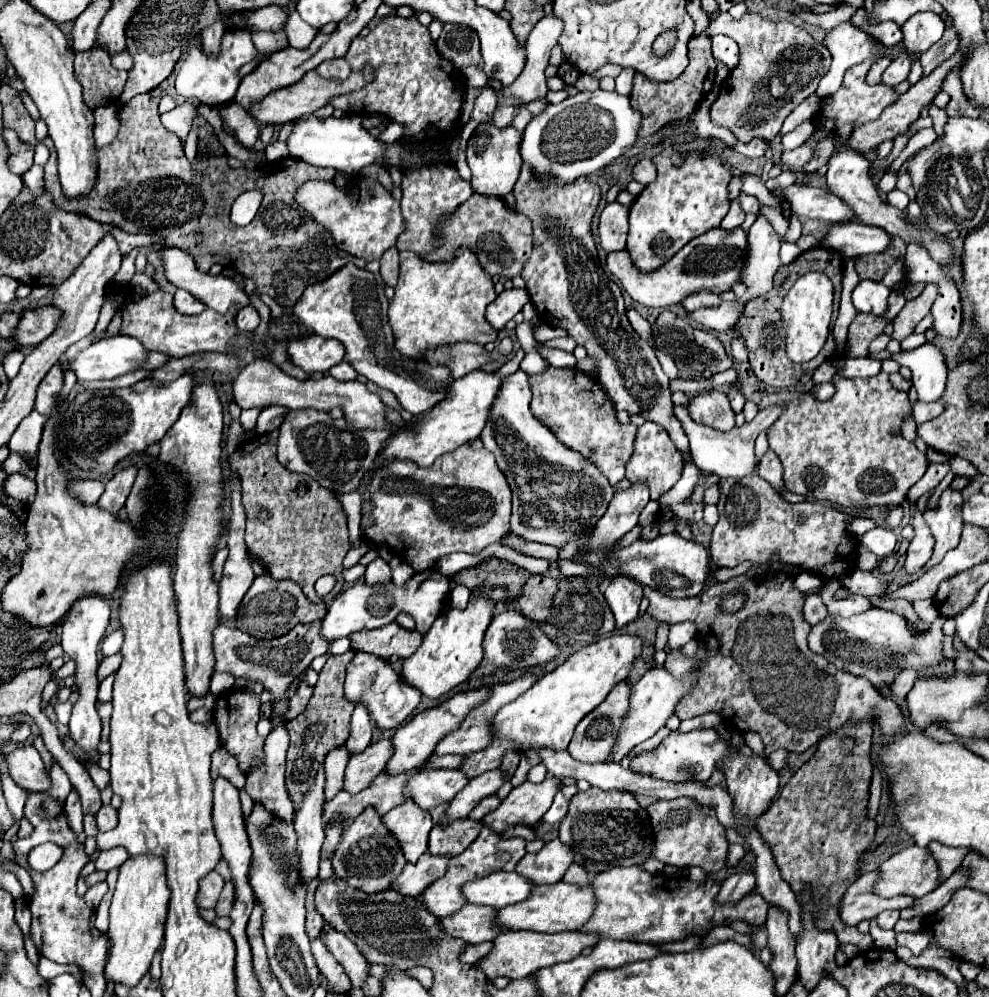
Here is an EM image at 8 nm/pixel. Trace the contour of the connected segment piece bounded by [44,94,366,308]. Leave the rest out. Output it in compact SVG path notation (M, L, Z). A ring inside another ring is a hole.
M138 94L128 104L122 106L120 132L112 144L108 144L104 150L98 150L98 182L96 182L96 188L86 198L78 198L78 200L64 198L64 194L60 190L60 182L58 182L54 144L48 136L44 138L44 144L50 150L50 160L44 166L46 192L54 198L54 204L60 206L60 210L86 214L88 218L92 218L96 222L110 224L110 226L116 226L116 228L120 228L124 232L132 232L132 234L138 234L138 232L162 234L166 238L168 248L174 246L174 248L188 250L194 256L200 272L208 272L210 266L218 262L226 268L234 268L234 270L242 272L246 278L256 282L258 294L270 294L272 298L274 298L274 290L270 286L272 274L276 270L282 270L284 278L288 280L288 286L286 286L284 298L278 300L278 304L288 306L288 308L294 306L296 298L300 298L302 290L308 284L314 284L318 278L322 280L322 278L330 276L334 270L344 266L348 260L366 262L364 258L344 254L344 250L340 250L332 242L332 234L324 232L318 222L312 222L312 218L308 218L308 214L304 214L304 210L300 210L300 206L296 206L296 202L294 202L294 194L304 182L308 182L308 180L332 182L336 170L320 170L316 166L308 166L306 162L300 162L298 158L282 158L278 162L268 162L258 170L248 170L248 168L230 168L226 158L202 158L200 156L202 174L194 176L190 162L184 156L180 138L174 132L168 132L160 124L158 102L160 102L160 98L152 98L150 94ZM248 174L250 174L250 190L260 190L264 194L264 198L258 208L258 214L254 216L254 220L248 226L234 226L234 238L232 238L230 236L230 228L232 228L230 206L236 200L236 196L240 196L242 192L248 190ZM198 226L204 228L204 242L200 246L194 242L194 232L198 230Z

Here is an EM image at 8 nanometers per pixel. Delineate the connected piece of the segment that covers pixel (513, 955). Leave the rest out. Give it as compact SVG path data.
M518 930L518 932L502 932L494 940L494 948L490 954L486 954L480 962L480 968L488 978L496 976L508 976L510 980L530 976L534 970L568 962L576 958L584 948L596 946L602 940L600 934L592 932L560 932L560 934L544 934L544 932L530 932L530 930Z

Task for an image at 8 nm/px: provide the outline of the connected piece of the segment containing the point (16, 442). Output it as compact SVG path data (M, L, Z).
M30 414L28 418L24 418L24 420L20 422L20 426L18 426L16 432L12 434L10 442L6 444L8 450L10 450L10 454L12 454L12 452L20 454L22 462L24 462L28 468L32 468L28 458L30 458L30 456L34 458L34 456L38 454L38 444L40 444L40 434L42 434L44 420L46 420L46 418L40 416L40 414Z

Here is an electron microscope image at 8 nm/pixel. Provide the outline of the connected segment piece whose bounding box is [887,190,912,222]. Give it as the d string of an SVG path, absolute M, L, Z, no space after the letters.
M892 190L892 192L888 192L887 198L888 202L890 202L892 206L896 206L896 208L900 208L900 210L902 210L902 214L904 214L904 220L906 220L906 222L912 222L912 220L908 218L908 212L906 212L906 206L908 206L910 198L908 198L902 190Z

